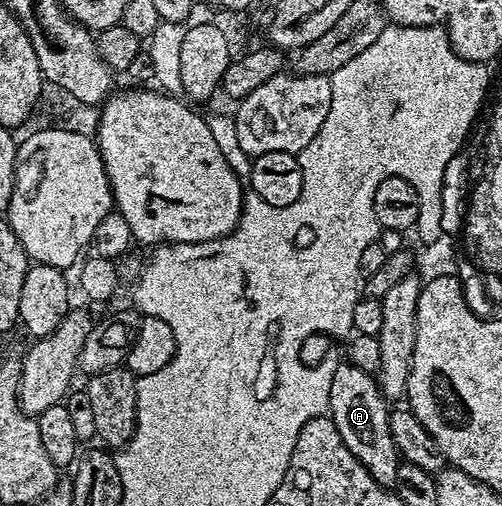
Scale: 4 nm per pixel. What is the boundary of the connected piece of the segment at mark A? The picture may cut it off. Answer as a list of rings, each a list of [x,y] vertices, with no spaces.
[[[340,362],[333,373],[333,385],[329,385],[329,397],[329,418],[337,425],[337,433],[341,433],[341,441],[345,441],[349,453],[365,465],[381,486],[394,488],[401,458],[391,435],[389,403],[379,392],[376,376],[356,363]]]

